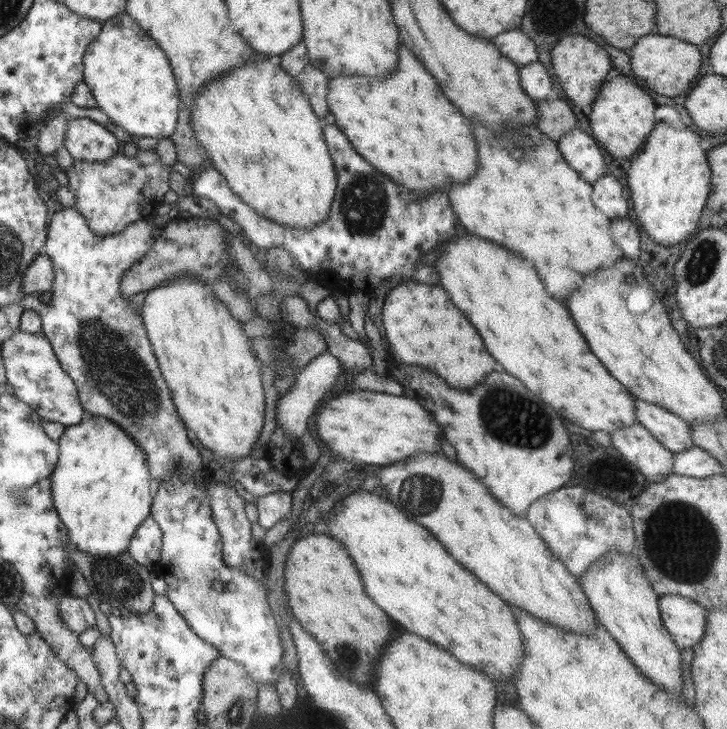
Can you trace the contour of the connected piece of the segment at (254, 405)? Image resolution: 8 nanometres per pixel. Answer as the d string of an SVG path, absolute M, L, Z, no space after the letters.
M177 276L175 280L169 280L169 282L165 282L165 284L157 286L157 288L151 288L151 290L146 291L140 316L160 374L170 391L175 413L177 413L177 416L182 420L186 430L189 430L195 438L199 440L199 444L201 444L203 448L207 448L213 456L223 458L225 462L233 462L233 460L239 460L241 456L248 457L249 454L251 454L251 450L253 450L253 446L255 446L255 443L259 440L261 426L263 426L263 384L261 384L261 374L259 374L259 362L257 362L255 356L251 354L251 344L249 344L249 338L244 335L241 322L231 317L229 309L225 307L225 304L218 302L210 295L209 286L210 285L205 282L199 282L199 280L191 278L191 276Z

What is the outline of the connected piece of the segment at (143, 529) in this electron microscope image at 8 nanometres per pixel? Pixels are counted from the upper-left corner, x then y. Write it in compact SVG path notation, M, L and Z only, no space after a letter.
M149 516L135 528L126 551L137 564L151 572L157 565L161 545L162 532Z

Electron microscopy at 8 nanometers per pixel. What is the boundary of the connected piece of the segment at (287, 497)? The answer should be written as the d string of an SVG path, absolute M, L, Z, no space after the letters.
M269 492L265 496L251 498L252 505L256 507L257 524L269 530L271 526L283 518L287 518L291 506L291 494L287 492Z

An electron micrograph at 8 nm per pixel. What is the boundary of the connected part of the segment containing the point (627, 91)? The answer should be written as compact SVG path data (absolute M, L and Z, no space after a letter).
M627 76L604 80L598 96L590 106L592 110L588 120L593 131L593 138L597 146L607 151L614 159L631 159L657 123L653 116L655 104Z

